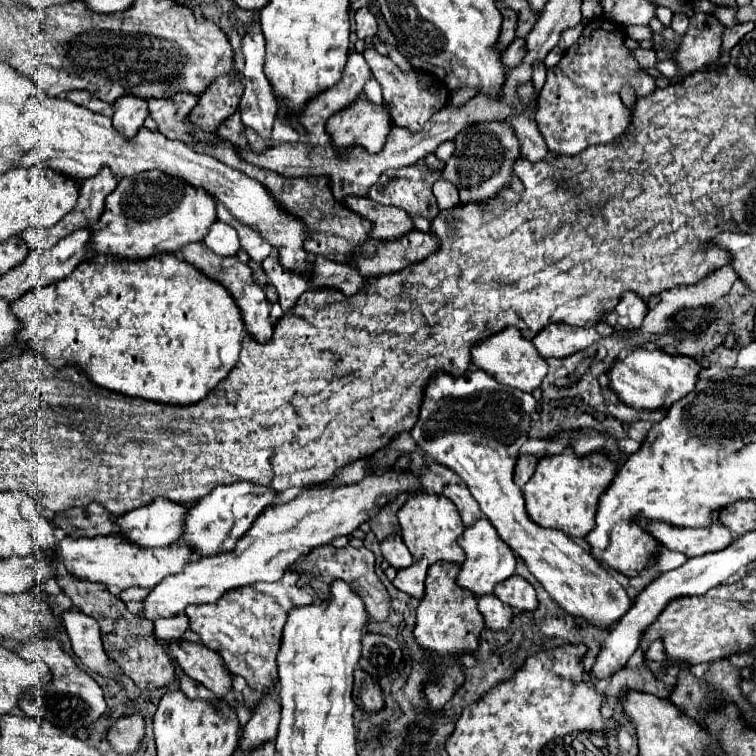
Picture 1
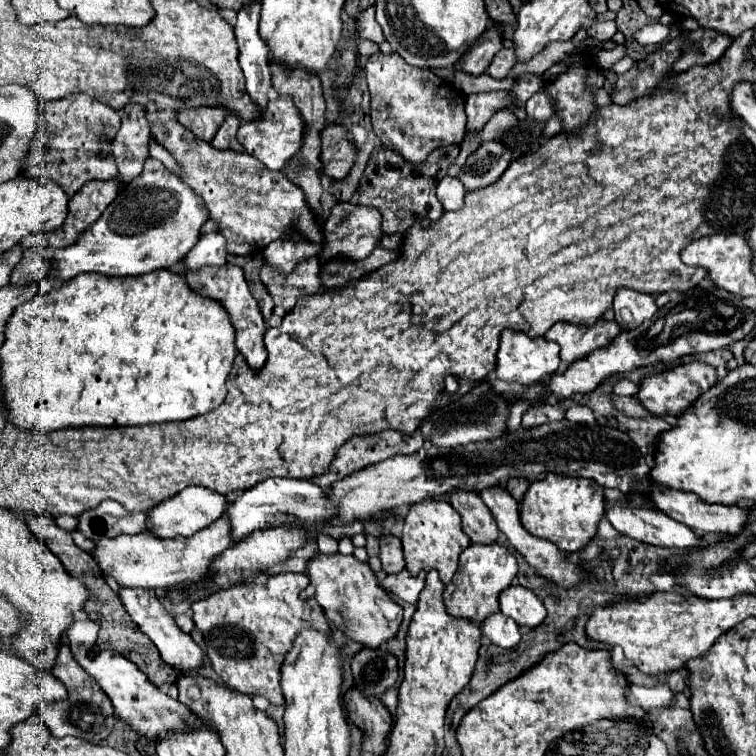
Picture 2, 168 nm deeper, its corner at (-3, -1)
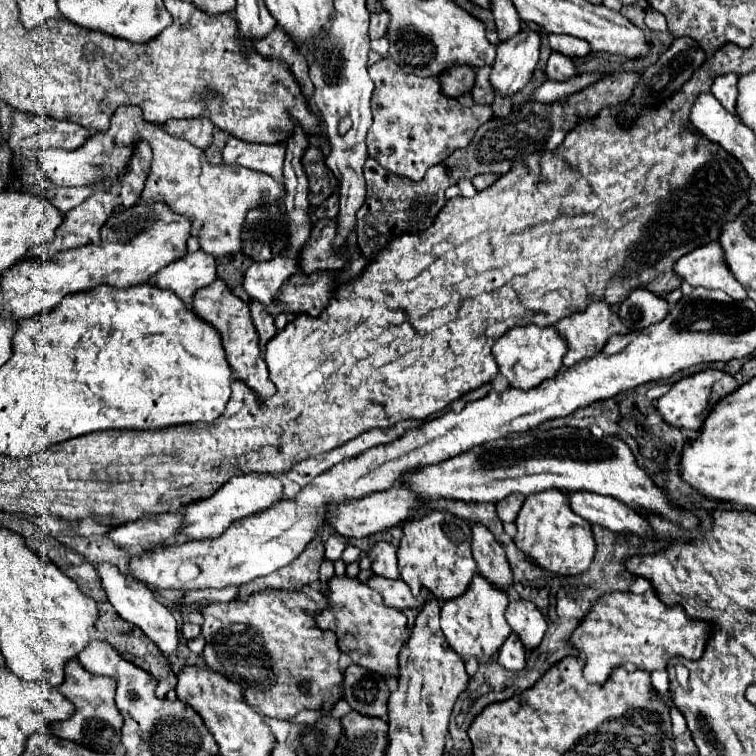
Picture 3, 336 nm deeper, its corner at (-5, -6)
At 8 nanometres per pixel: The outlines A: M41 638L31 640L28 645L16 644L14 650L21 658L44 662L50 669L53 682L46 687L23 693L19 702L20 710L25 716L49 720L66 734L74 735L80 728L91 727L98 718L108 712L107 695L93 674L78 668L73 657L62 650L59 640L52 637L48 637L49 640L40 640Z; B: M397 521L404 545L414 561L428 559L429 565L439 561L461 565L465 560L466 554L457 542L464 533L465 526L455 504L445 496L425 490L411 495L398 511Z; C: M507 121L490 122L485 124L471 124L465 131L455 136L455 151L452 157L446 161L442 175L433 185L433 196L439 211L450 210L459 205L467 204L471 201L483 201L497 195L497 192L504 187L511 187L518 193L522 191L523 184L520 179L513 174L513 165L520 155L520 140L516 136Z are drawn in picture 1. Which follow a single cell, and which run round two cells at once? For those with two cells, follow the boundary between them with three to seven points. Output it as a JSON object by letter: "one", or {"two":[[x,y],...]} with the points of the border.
{"A":"one","B":"one","C":{"two":[[440,177],[447,179],[457,190],[459,204]]}}

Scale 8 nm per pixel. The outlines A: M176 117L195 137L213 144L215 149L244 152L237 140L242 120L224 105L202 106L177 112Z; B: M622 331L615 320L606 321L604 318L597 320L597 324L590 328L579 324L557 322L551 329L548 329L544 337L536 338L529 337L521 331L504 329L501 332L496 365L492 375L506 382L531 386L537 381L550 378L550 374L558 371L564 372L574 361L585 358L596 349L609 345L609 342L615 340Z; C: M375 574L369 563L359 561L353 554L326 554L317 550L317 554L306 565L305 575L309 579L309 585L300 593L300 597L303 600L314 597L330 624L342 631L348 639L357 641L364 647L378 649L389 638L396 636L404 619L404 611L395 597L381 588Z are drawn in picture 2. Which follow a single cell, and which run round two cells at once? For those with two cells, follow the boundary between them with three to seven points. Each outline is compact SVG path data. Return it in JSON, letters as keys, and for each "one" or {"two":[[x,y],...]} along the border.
{"A":{"two":[[230,112],[220,127],[210,141]]},"B":{"two":[[544,336],[546,339],[553,341],[559,348],[559,370]]},"C":"one"}

